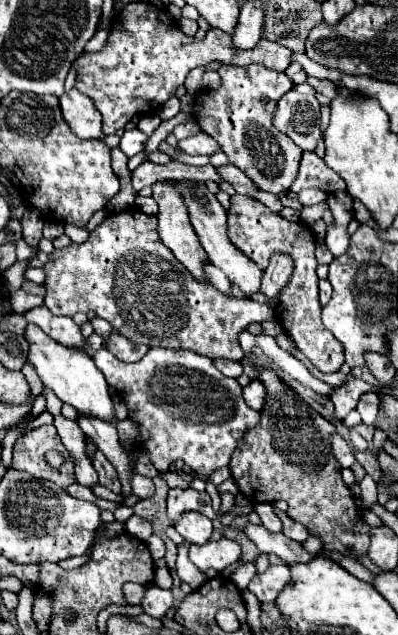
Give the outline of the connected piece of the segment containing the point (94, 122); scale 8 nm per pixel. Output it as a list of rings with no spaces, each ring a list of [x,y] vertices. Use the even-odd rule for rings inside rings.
[[[72,89],[60,97],[60,107],[64,119],[80,139],[104,139],[102,115],[96,111],[94,103],[88,101],[78,89]]]

